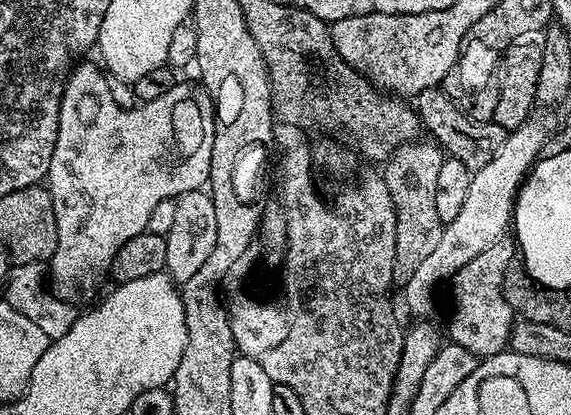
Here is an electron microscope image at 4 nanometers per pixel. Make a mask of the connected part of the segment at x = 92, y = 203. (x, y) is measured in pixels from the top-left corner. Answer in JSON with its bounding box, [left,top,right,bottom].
[46,63,216,306]

